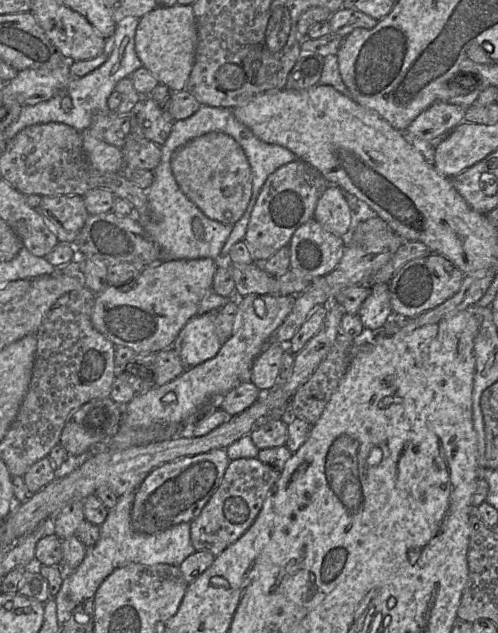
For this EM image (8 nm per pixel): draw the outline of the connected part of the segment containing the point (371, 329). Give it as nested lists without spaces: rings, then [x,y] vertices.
[[[388,283],[371,286],[371,292],[363,302],[358,316],[368,334],[378,332],[393,317]]]

